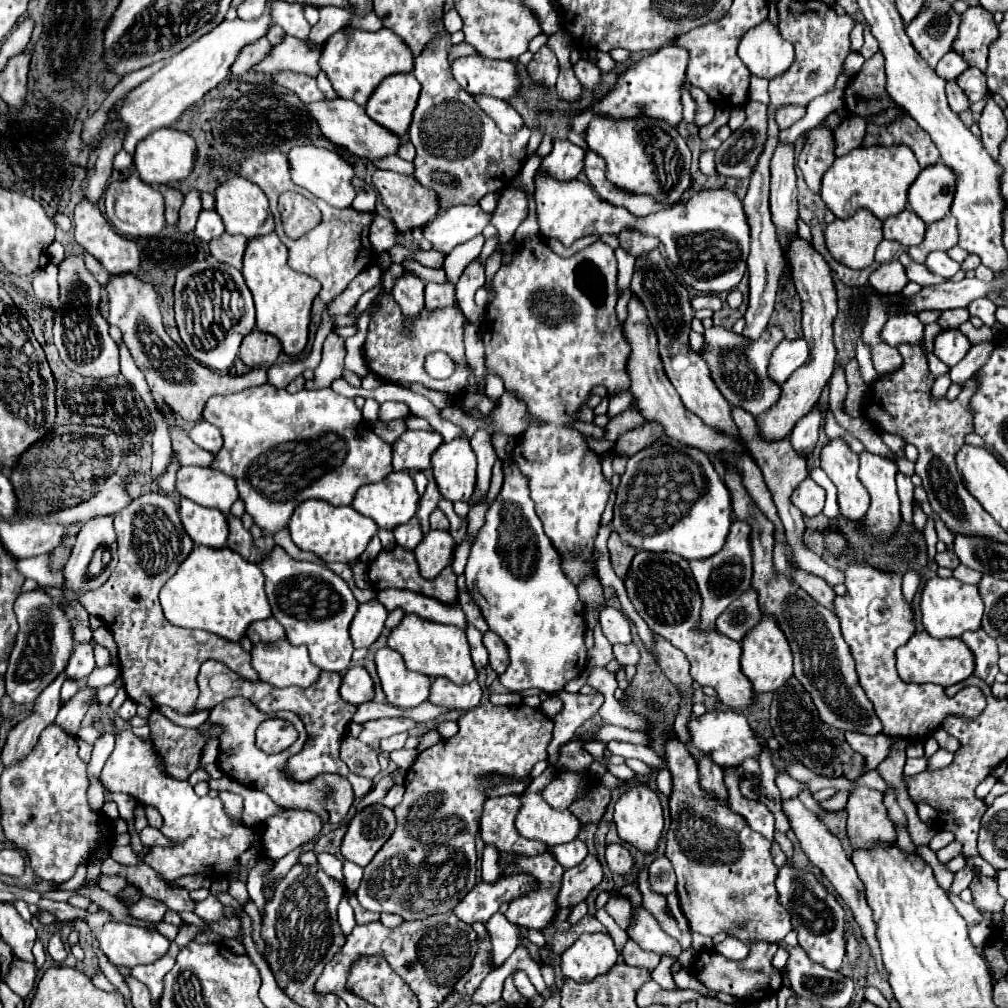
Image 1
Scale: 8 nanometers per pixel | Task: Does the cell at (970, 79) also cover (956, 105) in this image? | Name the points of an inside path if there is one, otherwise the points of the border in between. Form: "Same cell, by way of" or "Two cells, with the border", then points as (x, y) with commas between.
Two cells, with the border (956, 81), (956, 83), (959, 85), (959, 88), (963, 90), (965, 96), (967, 96), (967, 98), (970, 100), (970, 103)

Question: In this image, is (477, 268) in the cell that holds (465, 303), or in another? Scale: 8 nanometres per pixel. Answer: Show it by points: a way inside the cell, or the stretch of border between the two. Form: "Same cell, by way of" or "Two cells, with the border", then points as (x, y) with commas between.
Same cell, by way of (467, 294), (479, 282)

